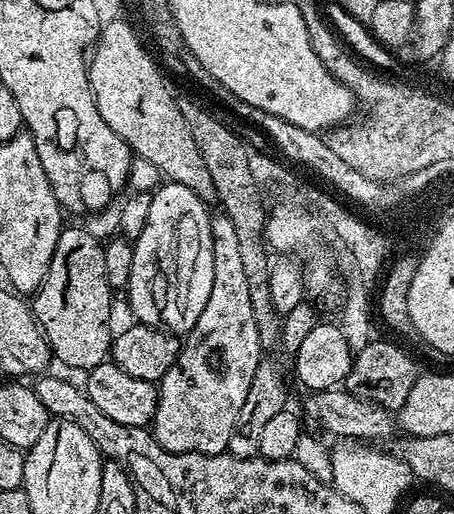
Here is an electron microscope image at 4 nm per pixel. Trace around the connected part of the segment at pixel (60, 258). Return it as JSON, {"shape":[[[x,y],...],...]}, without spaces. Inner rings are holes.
{"shape":[[[83,225],[61,229],[54,260],[46,280],[31,295],[30,305],[36,323],[43,330],[52,357],[72,370],[87,372],[102,364],[112,348],[112,297],[114,291],[106,280],[106,260],[101,239],[95,238]]]}

